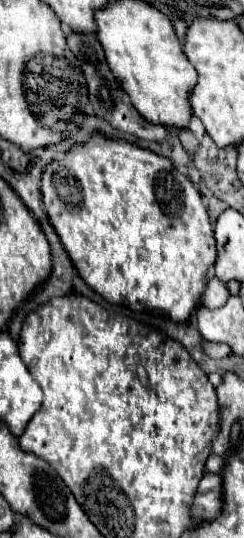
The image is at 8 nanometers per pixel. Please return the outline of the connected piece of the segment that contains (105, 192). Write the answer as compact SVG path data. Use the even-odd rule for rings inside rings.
M101 132L87 142L73 144L63 160L47 164L41 182L43 208L53 224L63 248L67 250L79 276L107 302L133 304L133 310L187 322L199 304L207 268L215 264L217 248L203 196L193 182L175 170L173 162L137 144L107 138Z

